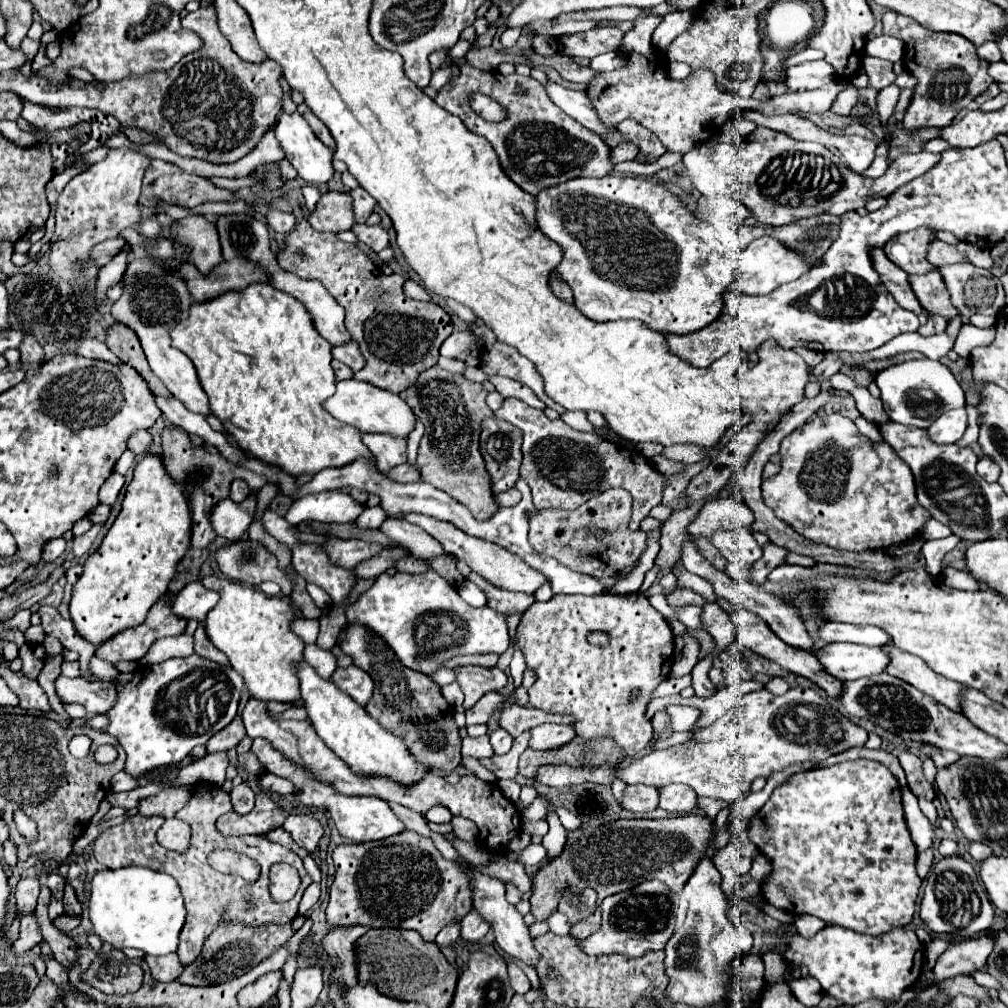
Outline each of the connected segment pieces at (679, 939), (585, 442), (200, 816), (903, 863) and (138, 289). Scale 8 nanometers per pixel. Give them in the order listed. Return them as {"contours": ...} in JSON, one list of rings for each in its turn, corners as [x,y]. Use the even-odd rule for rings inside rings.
{"contours":[[[[705,856],[697,862],[693,874],[685,882],[683,896],[687,896],[689,912],[687,912],[685,924],[675,930],[675,934],[671,936],[671,940],[665,946],[665,970],[667,970],[667,976],[671,978],[671,982],[663,996],[671,1004],[683,1002],[687,1006],[709,1006],[709,1004],[721,1002],[727,996],[729,986],[731,986],[731,976],[725,970],[729,968],[731,960],[749,952],[753,938],[745,928],[735,926],[729,920],[729,916],[727,916],[729,898],[721,892],[721,876],[709,856]],[[685,942],[689,942],[693,946],[691,960],[681,958],[677,952],[679,946]]],[[[507,398],[495,414],[519,426],[523,432],[521,478],[525,478],[533,490],[535,508],[575,510],[607,488],[625,488],[633,496],[629,526],[631,530],[637,530],[651,508],[661,504],[667,478],[657,472],[641,452],[613,444],[597,434],[573,430],[563,420],[549,420],[541,410],[535,410],[517,398]]],[[[211,782],[207,784],[193,784],[191,788],[191,798],[189,802],[177,812],[177,818],[187,822],[191,826],[191,840],[187,850],[181,852],[171,852],[167,848],[163,848],[157,842],[157,830],[163,826],[165,818],[163,816],[131,816],[127,818],[123,824],[113,826],[109,830],[105,830],[93,844],[93,856],[97,862],[105,864],[107,868],[125,868],[127,864],[131,866],[147,866],[147,868],[155,868],[159,872],[167,872],[171,874],[179,886],[181,886],[181,894],[185,898],[185,908],[187,908],[187,922],[181,930],[181,942],[179,942],[179,950],[177,956],[181,960],[183,966],[191,964],[199,952],[203,942],[207,940],[207,936],[211,936],[211,932],[225,920],[225,922],[241,922],[245,926],[261,926],[261,924],[289,924],[295,916],[297,916],[297,908],[301,902],[303,892],[307,890],[307,886],[313,882],[311,876],[307,874],[307,870],[303,868],[303,860],[293,854],[291,850],[269,842],[265,836],[261,834],[243,834],[243,836],[223,836],[215,822],[221,814],[227,814],[233,810],[231,798],[229,794],[221,788],[215,786]],[[215,848],[229,848],[229,850],[237,850],[243,852],[245,856],[253,858],[255,862],[261,864],[261,878],[253,884],[247,884],[245,880],[239,880],[237,876],[227,876],[221,874],[217,870],[213,870],[207,864],[207,854],[213,852]],[[275,862],[287,862],[291,866],[295,866],[303,878],[301,888],[297,890],[297,894],[289,900],[289,902],[273,902],[271,894],[269,894],[269,868]],[[243,898],[253,898],[255,906],[251,910],[245,910]]],[[[853,760],[853,762],[841,762],[825,768],[815,768],[815,770],[803,770],[797,774],[791,774],[781,786],[777,786],[771,794],[771,798],[765,802],[765,806],[751,818],[749,822],[749,840],[757,846],[757,850],[769,858],[773,870],[761,884],[761,892],[765,900],[793,916],[809,914],[815,918],[821,918],[825,924],[839,924],[845,928],[851,928],[855,932],[871,934],[871,936],[881,936],[891,932],[893,928],[903,928],[911,924],[913,912],[915,912],[915,902],[919,894],[921,880],[915,872],[915,860],[917,860],[917,850],[915,844],[909,836],[909,830],[905,826],[905,816],[903,816],[903,806],[901,806],[901,788],[895,776],[879,762],[873,760]]],[[[131,260],[127,274],[129,276],[125,278],[123,296],[111,308],[113,318],[135,330],[135,334],[141,340],[141,346],[143,346],[143,352],[149,360],[151,370],[163,380],[167,390],[175,398],[179,398],[187,406],[187,410],[201,414],[201,416],[209,416],[211,414],[209,400],[207,400],[205,390],[199,384],[193,362],[181,350],[175,350],[171,346],[171,338],[169,338],[169,330],[173,326],[177,326],[181,320],[185,320],[189,314],[191,296],[189,296],[185,282],[181,280],[179,272],[167,272],[159,264],[159,260],[157,262]]]]}

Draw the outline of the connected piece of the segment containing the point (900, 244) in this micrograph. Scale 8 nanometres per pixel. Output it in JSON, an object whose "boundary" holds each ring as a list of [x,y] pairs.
{"boundary":[[[919,226],[911,232],[897,234],[883,248],[887,258],[897,264],[907,274],[922,275],[935,270],[933,264],[927,262],[927,246],[935,240],[935,230],[927,226]]]}

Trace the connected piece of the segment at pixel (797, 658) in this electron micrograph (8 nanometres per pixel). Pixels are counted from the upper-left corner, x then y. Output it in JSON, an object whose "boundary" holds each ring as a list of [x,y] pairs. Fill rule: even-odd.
{"boundary":[[[737,608],[735,612],[731,612],[731,620],[735,624],[735,638],[745,646],[749,648],[751,652],[759,654],[759,656],[765,656],[773,662],[777,662],[781,668],[793,672],[793,674],[799,674],[799,676],[805,676],[809,678],[811,682],[815,682],[819,688],[823,688],[831,698],[839,698],[843,694],[843,680],[827,674],[823,670],[823,666],[819,664],[819,660],[815,658],[815,654],[811,652],[805,652],[805,650],[795,650],[793,646],[787,646],[785,642],[779,642],[779,638],[775,638],[775,634],[771,634],[771,628],[753,612],[747,612],[745,608]]]}

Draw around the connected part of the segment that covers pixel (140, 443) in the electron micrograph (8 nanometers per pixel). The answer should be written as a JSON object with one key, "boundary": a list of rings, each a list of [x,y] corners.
{"boundary":[[[137,430],[131,434],[129,438],[129,446],[127,446],[133,454],[145,454],[151,450],[151,434],[147,430]]]}

